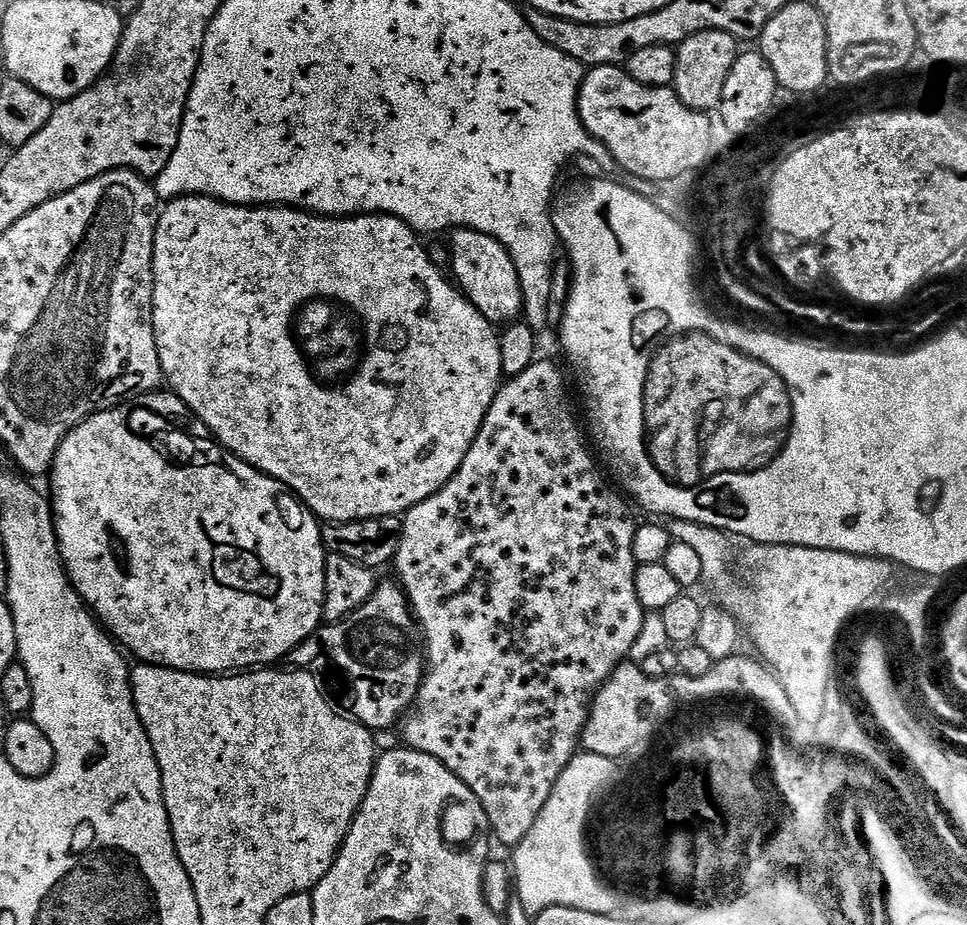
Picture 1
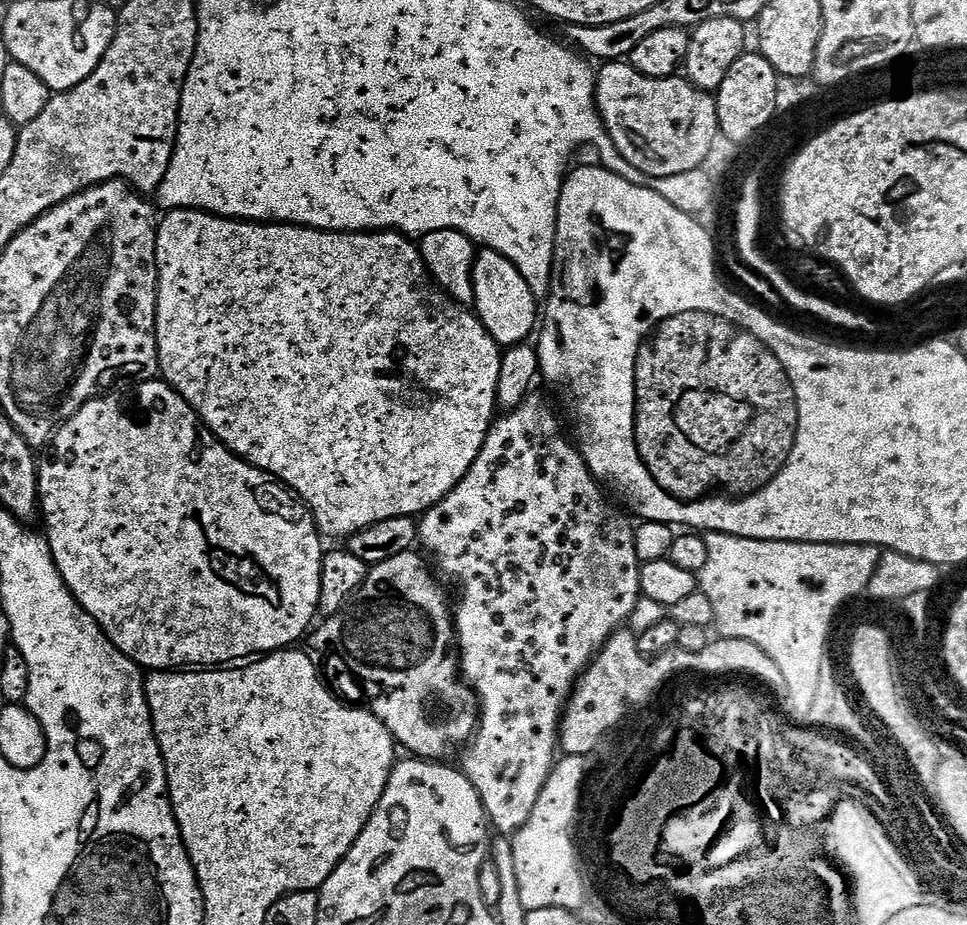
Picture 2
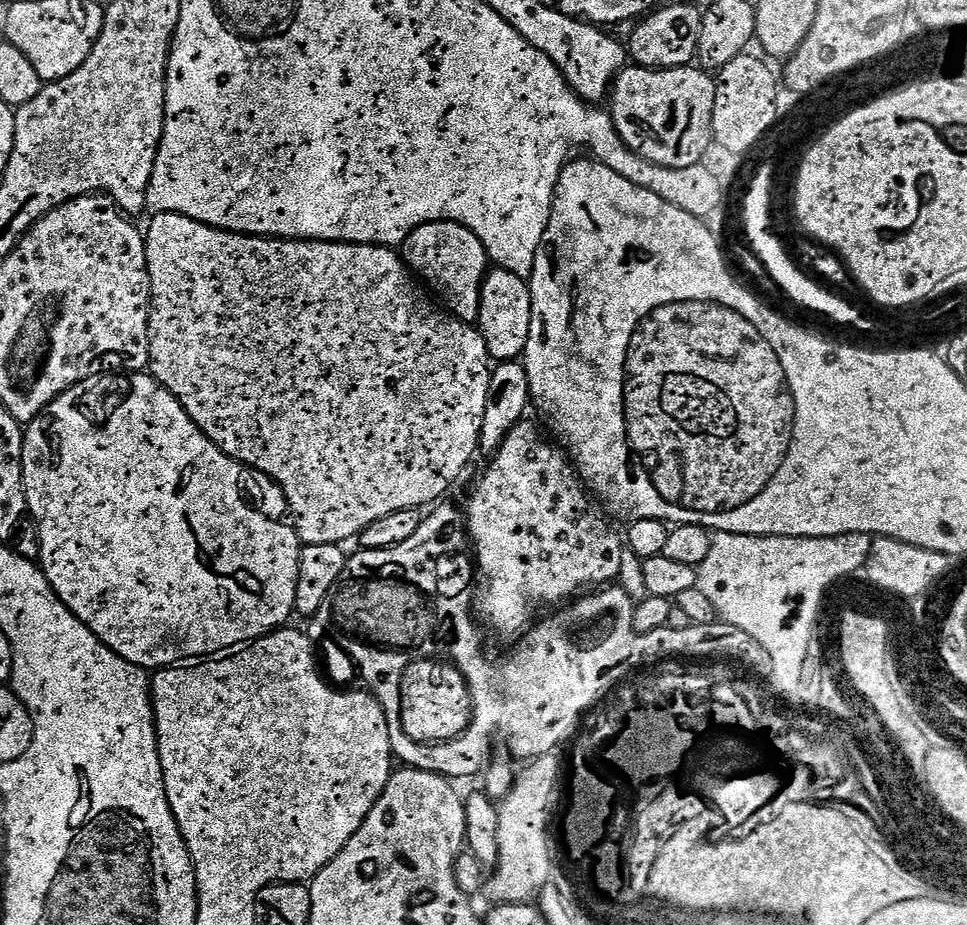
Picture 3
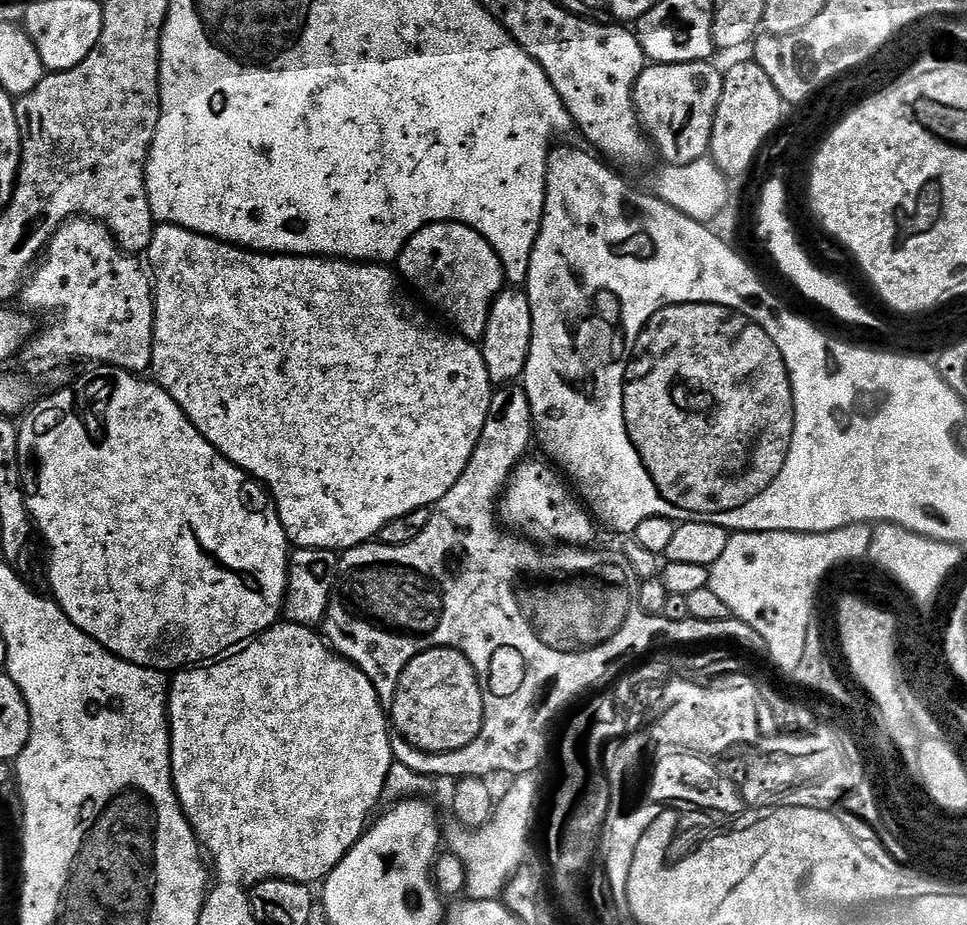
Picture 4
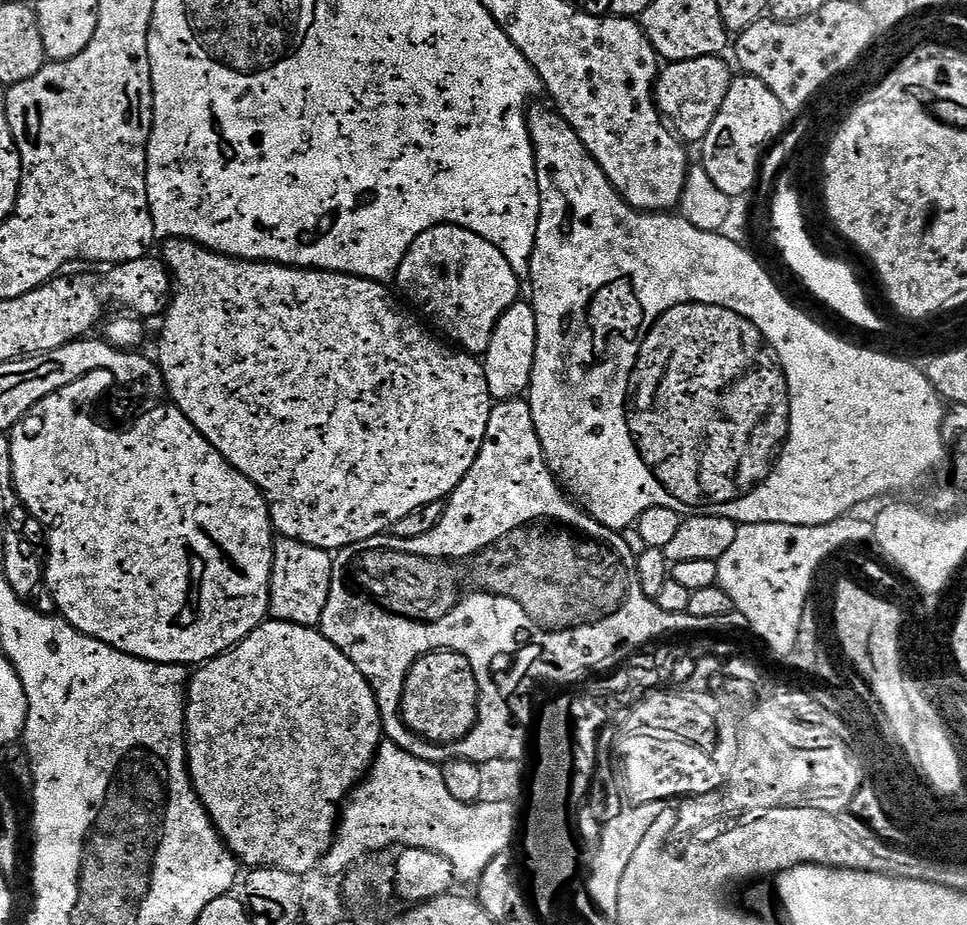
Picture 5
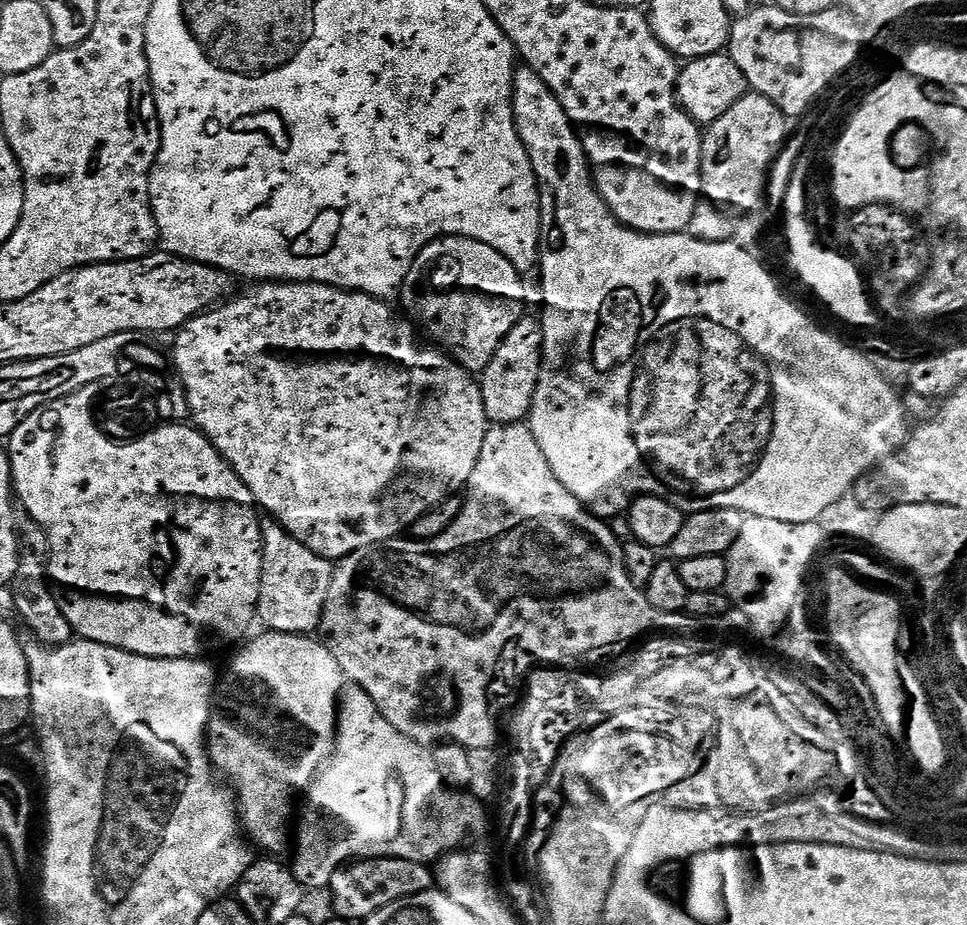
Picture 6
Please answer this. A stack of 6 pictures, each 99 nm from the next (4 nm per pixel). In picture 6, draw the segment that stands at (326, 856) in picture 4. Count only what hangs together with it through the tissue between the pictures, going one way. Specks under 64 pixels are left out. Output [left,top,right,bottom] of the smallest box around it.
[206,630,346,854]

